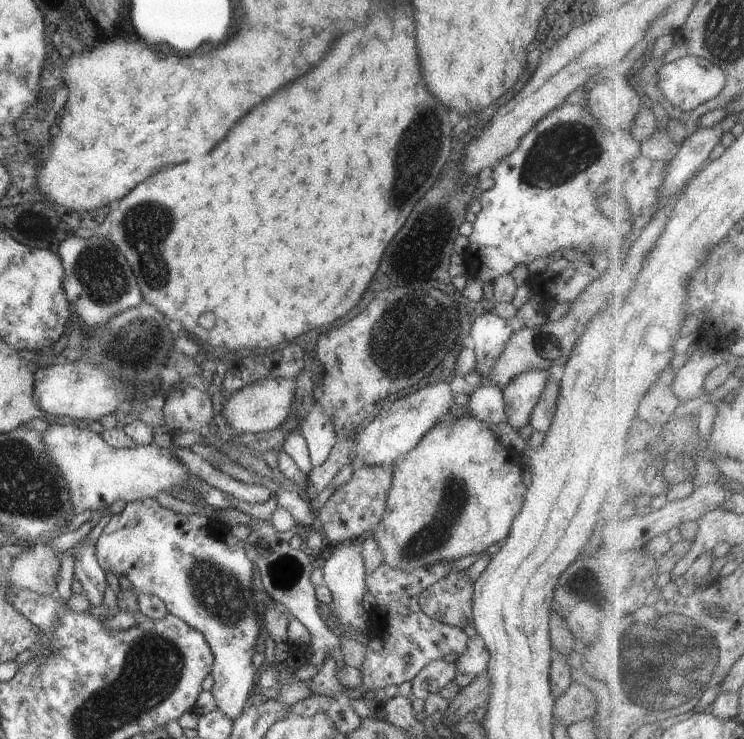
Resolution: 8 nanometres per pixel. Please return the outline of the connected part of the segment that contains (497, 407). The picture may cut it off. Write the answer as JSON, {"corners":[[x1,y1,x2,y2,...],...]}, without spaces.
{"corners":[[487,380,482,386,470,390,470,402,464,409,488,426,508,424,506,402,501,390,502,388]]}

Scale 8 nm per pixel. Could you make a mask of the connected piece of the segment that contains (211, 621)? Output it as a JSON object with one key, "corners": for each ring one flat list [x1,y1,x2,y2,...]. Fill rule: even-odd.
{"corners":[[154,498,128,502,120,514,113,514,96,544,96,555,104,573,112,572,118,579,126,576,137,595,148,594,160,598,169,614,202,632,214,654,211,671,214,684,210,692,217,709,224,712,230,720,242,714,248,696,256,689,258,671,253,665,253,657,255,652,264,647,260,638,262,626,258,622,261,607,257,598,254,598,252,589,255,565,248,560,244,544,223,523,208,519,202,513,177,514,168,508,162,508]]}

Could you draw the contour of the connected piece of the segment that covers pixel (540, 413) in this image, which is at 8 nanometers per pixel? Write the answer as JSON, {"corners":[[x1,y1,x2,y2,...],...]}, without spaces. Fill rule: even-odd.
{"corners":[[558,370,553,371,548,384,546,384,546,388,544,388,544,392,537,400,536,406,532,408,528,424,532,426,534,431,546,433,548,428,550,428,550,424,552,424,552,418,554,418,558,401,557,375]]}

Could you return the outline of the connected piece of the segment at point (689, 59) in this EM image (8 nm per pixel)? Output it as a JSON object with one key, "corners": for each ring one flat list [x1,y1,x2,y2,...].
{"corners":[[686,56,681,60,666,64,658,74,661,88,669,99,670,105,684,111,697,110,702,104,716,99,728,85,728,74,720,67,703,57]]}

